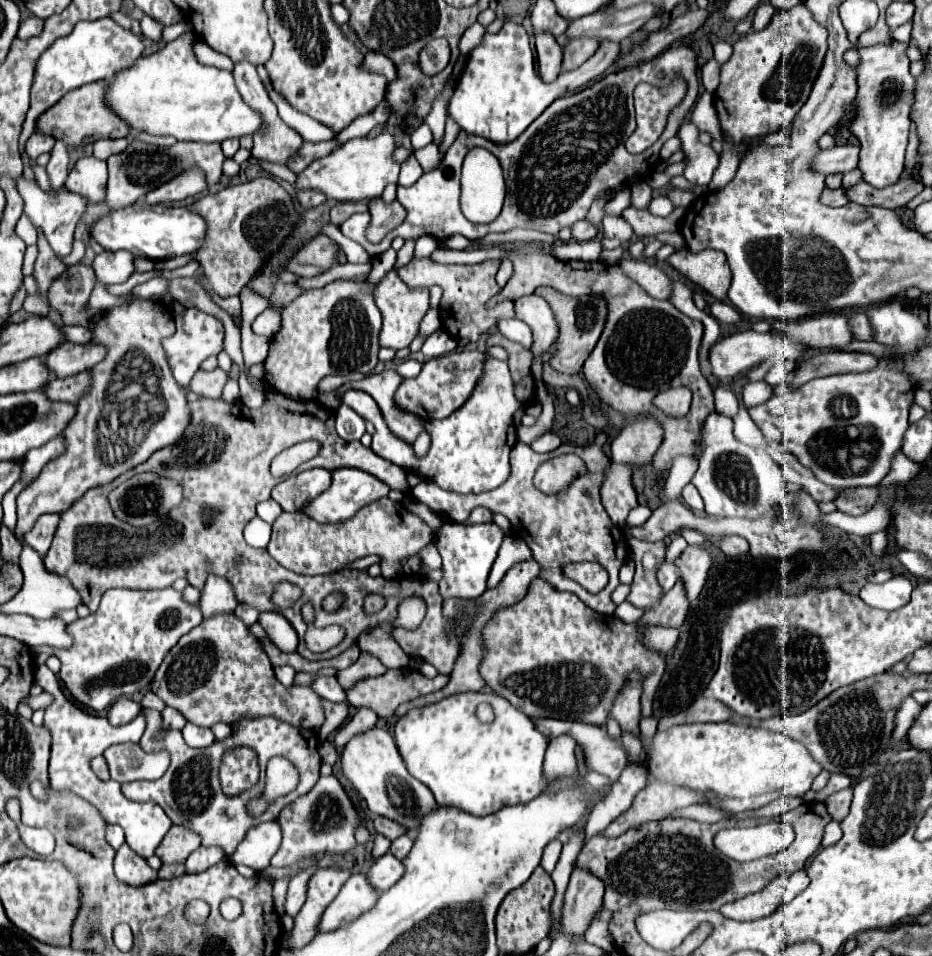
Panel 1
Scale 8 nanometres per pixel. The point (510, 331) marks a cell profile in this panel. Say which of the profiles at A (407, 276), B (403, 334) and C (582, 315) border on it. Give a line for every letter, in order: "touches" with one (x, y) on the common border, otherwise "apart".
A: touches (502, 318)
B: apart
C: apart

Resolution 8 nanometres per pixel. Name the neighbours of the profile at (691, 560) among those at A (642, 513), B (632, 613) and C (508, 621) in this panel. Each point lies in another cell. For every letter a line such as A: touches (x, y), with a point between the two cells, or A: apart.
A: apart
B: apart
C: touches (684, 590)

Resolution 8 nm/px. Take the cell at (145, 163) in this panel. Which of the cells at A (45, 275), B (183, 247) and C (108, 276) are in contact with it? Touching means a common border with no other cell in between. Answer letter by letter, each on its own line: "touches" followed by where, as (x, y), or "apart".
A: apart
B: touches (127, 206)
C: apart

